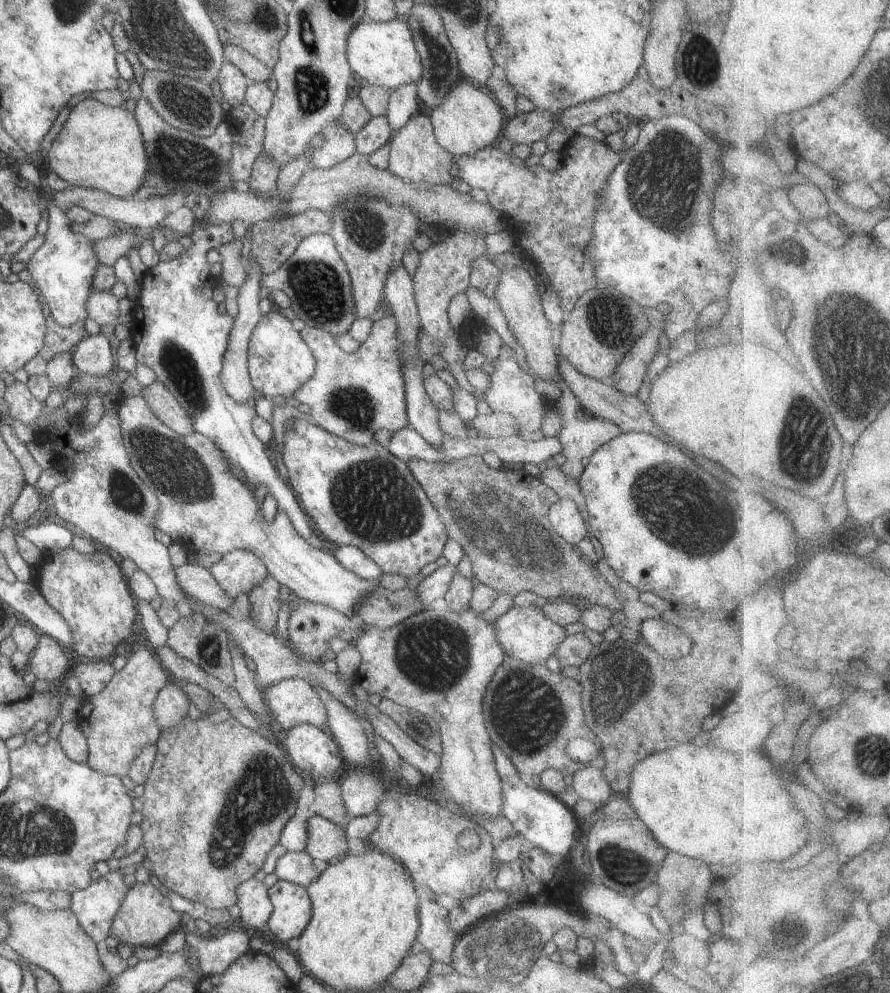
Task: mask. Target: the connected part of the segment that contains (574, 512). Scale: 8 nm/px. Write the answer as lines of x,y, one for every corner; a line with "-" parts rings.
559,498
549,508
547,514
557,534
574,547
588,534
583,511
573,500

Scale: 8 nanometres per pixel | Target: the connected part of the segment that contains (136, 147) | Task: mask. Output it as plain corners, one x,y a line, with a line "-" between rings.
84,99
74,106
58,136
44,149
43,171
52,171
70,186
98,189
118,198
132,197
147,173
146,148
135,115
123,106
111,107
96,99

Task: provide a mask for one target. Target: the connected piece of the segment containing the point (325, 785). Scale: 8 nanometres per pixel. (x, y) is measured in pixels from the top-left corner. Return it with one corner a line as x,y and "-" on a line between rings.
318,781
313,788
314,802
309,807
312,814
323,816
334,824
345,827
350,820
341,795
338,781

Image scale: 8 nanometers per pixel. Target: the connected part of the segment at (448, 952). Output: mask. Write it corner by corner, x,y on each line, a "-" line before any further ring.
435,900
420,901
417,939
432,962
451,964
452,950
457,945
457,932
451,927
449,910

